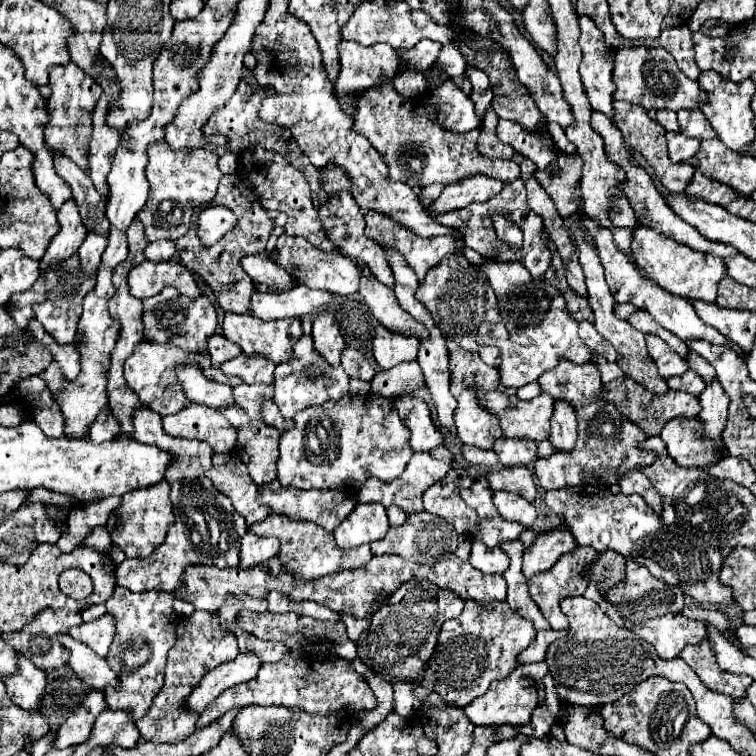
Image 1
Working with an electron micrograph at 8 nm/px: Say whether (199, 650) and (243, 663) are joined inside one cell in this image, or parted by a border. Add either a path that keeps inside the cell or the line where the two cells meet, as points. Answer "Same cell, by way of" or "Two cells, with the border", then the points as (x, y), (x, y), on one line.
Two cells, with the border (187, 704), (187, 699), (193, 692), (193, 689), (200, 685), (203, 677), (206, 677), (212, 668), (227, 663), (227, 661), (233, 661), (240, 652)

